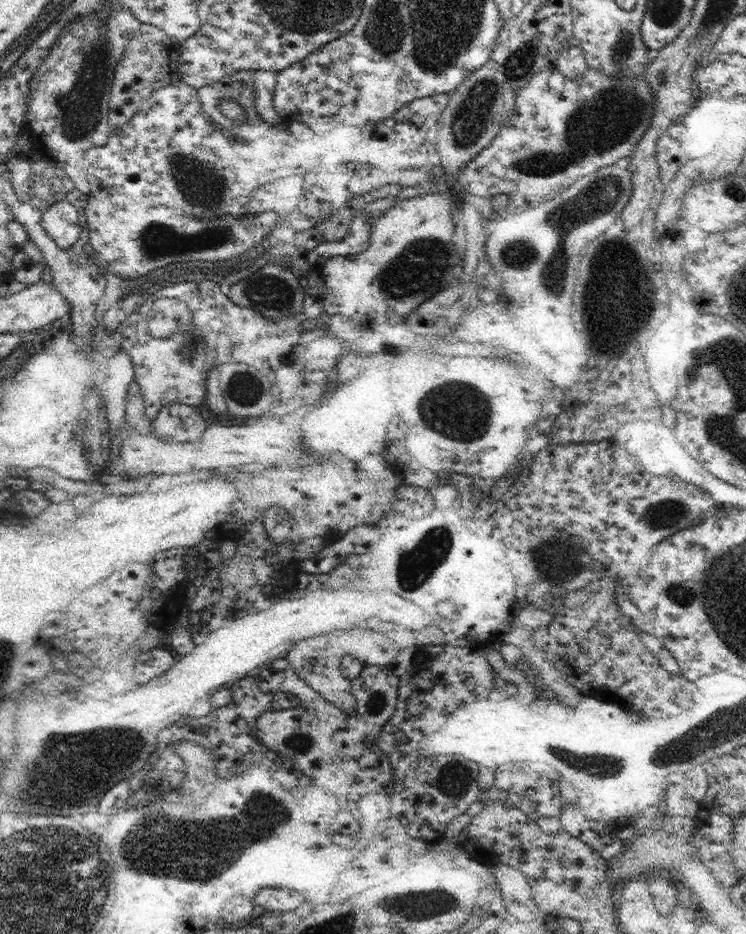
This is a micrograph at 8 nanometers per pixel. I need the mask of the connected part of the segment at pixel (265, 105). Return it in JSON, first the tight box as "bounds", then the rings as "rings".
{"bounds":[254,70,284,126],"rings":[[[258,70],[254,75],[254,106],[257,115],[264,121],[281,126],[284,119],[277,113],[273,105],[275,86],[277,85],[276,71]]]}

